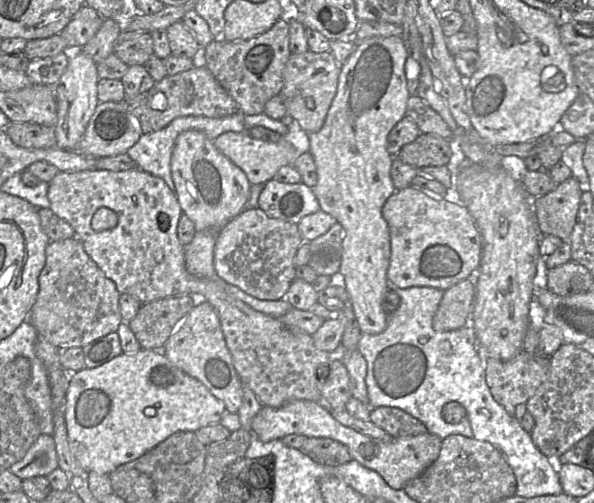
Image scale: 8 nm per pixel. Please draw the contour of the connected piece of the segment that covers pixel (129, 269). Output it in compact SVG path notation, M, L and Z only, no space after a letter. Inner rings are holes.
M139 168L124 171L99 169L60 171L49 182L47 195L50 201L49 208L70 224L75 231L75 237L81 241L86 253L105 276L114 282L120 294L131 295L142 304L175 295L189 295L212 305L218 314L234 368L243 385L254 392L263 406L276 408L293 400L321 401L321 383L329 374L328 364L335 354L318 349L312 335L281 322L278 317L252 309L246 303L228 294L215 281L197 277L187 271L184 245L180 243L177 236L182 209L175 193L163 179ZM100 207L107 207L116 213L115 227L104 231L92 229L92 216Z

